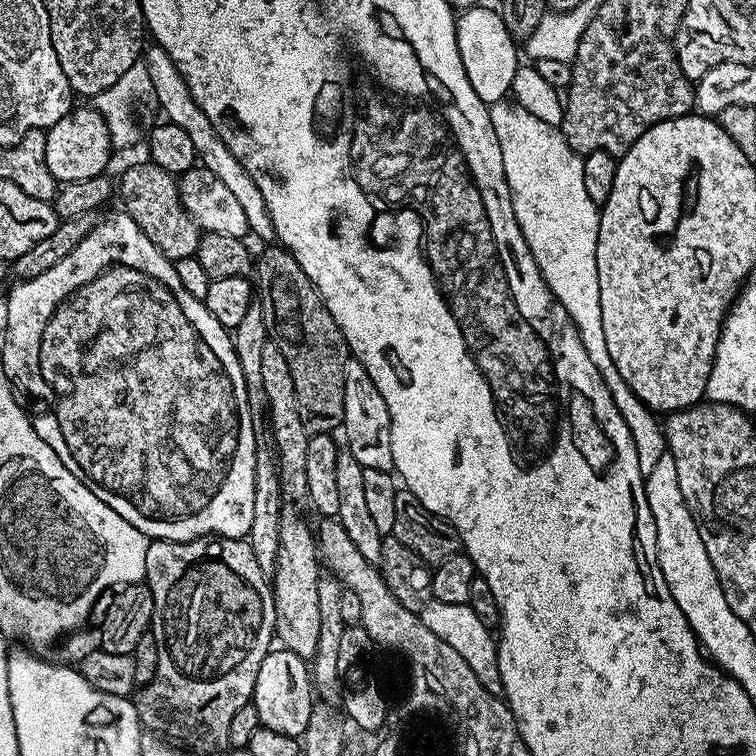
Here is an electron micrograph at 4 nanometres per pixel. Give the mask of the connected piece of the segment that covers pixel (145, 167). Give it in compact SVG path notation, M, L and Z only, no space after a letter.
M151 162L132 164L121 174L120 180L118 176L118 200L119 196L124 203L121 204L123 211L134 218L134 222L138 222L138 230L142 230L142 234L146 234L146 238L158 246L165 258L175 262L196 255L202 230L182 206L177 177Z

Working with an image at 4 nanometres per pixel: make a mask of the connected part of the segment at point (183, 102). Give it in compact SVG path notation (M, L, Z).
M159 46L151 47L143 49L142 63L150 74L152 96L154 100L160 103L160 108L164 111L163 119L167 123L182 126L182 130L186 130L187 136L194 142L199 167L210 170L210 174L214 174L214 178L219 178L234 193L234 198L242 205L242 210L246 213L249 233L253 237L256 235L260 240L268 240L264 242L275 241L276 228L273 226L270 214L266 210L266 198L262 198L262 190L258 190L254 178L250 178L250 174L234 158L234 154L230 154L226 142L222 142L222 138L214 130L210 118L206 118L206 114L198 106L198 102L190 94L190 90L178 70L178 66L170 58L170 54L166 54L166 50Z

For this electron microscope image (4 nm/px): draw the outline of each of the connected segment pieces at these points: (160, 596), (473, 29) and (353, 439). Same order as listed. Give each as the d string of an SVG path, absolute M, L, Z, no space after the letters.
M201 538L152 540L146 550L144 580L154 598L150 631L158 646L158 670L152 681L135 693L140 723L147 731L192 752L227 749L230 721L238 709L250 703L254 682L258 682L258 666L274 644L276 603L269 577L258 566L247 539Z
M477 4L459 13L456 19L455 42L458 44L459 57L466 76L484 104L491 106L503 99L511 91L520 61L516 52L517 43L506 30L499 11L495 7Z
M350 358L344 367L344 422L342 433L344 432L345 438L348 439L346 451L354 458L358 458L358 462L364 469L392 472L392 455L390 454L391 425L390 410L386 406L386 398L382 398L382 394L378 394L378 386L374 386L374 382L366 369L355 358Z

